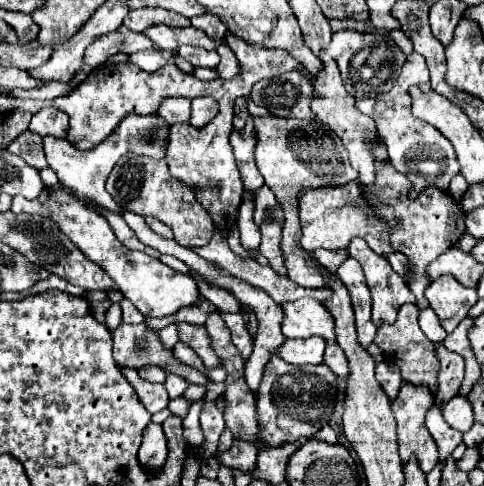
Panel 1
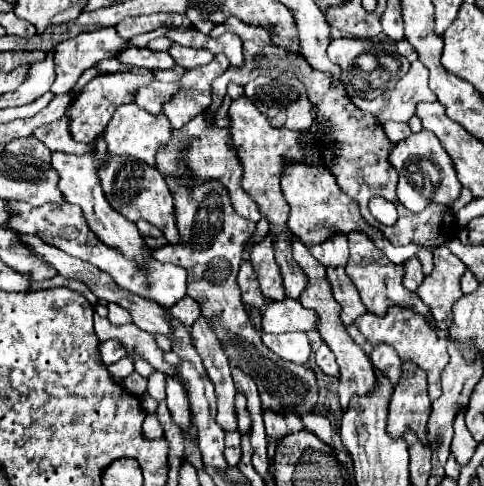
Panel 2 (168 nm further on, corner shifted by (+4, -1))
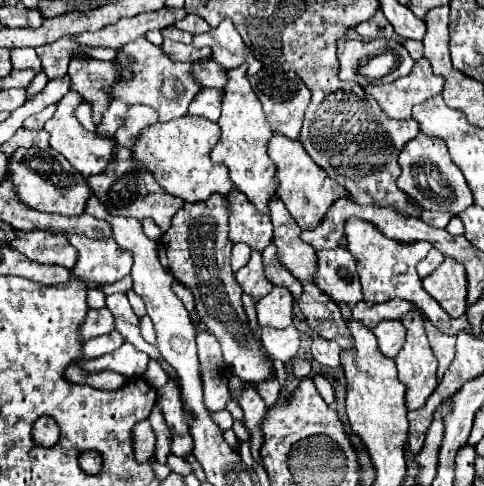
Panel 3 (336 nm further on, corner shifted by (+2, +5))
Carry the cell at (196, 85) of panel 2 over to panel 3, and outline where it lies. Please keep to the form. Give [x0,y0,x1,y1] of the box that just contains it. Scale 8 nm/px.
[97,37,203,137]

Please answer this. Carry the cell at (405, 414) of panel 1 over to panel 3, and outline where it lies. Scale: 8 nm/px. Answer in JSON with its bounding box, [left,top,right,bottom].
[395,311,437,411]

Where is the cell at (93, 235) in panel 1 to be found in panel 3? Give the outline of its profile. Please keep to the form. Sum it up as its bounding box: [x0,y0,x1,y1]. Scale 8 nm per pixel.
[65,233,133,283]

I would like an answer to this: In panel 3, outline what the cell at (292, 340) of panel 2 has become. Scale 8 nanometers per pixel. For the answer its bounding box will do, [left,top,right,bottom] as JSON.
[261,325,301,363]

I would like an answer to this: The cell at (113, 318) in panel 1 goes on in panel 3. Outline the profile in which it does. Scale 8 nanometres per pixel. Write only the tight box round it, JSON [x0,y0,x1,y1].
[87,289,105,309]

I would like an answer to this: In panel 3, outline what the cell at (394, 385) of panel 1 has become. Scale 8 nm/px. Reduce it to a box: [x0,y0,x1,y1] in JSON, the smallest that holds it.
[373,321,405,359]

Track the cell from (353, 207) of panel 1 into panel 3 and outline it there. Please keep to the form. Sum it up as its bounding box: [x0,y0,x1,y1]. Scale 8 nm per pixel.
[269,133,349,231]

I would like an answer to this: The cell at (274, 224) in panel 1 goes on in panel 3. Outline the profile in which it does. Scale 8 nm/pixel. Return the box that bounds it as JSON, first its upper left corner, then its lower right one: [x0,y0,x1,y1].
[235,251,273,301]

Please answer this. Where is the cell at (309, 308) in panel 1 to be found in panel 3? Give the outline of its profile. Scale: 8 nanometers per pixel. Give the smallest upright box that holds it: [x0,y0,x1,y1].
[257,287,293,329]

